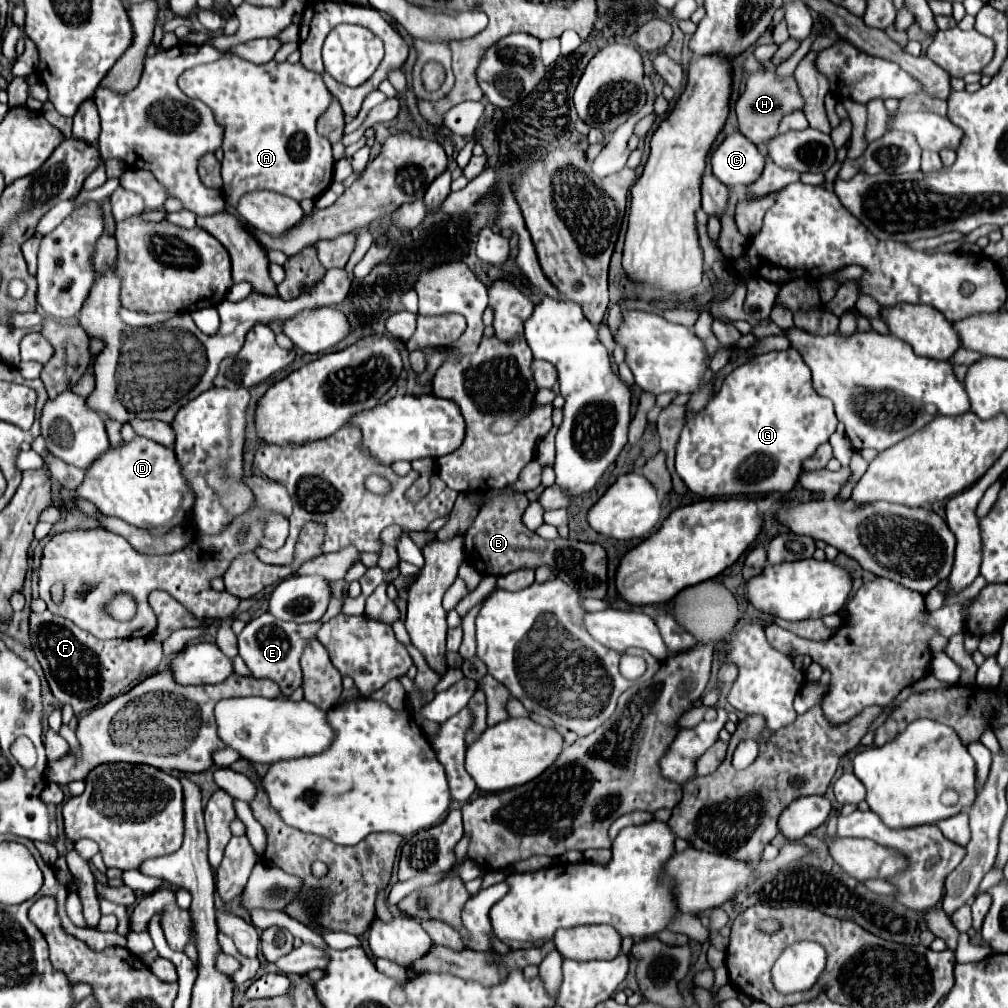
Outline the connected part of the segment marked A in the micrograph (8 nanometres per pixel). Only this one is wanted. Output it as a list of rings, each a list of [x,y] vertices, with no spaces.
[[[224,55],[220,61],[210,65],[198,65],[184,71],[178,79],[178,87],[192,99],[204,101],[212,111],[216,121],[224,127],[224,159],[222,159],[222,189],[228,189],[224,195],[228,205],[236,205],[242,195],[252,191],[274,191],[288,195],[296,201],[318,199],[332,183],[332,147],[330,141],[316,133],[316,119],[330,105],[330,91],[326,89],[322,75],[292,65],[288,61],[266,65],[252,65],[232,55]]]

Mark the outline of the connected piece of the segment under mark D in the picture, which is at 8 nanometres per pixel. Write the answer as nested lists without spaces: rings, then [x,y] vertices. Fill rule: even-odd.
[[[136,437],[134,441],[104,453],[88,469],[76,495],[94,503],[96,509],[108,517],[118,517],[130,525],[155,533],[184,524],[194,515],[194,491],[182,475],[174,451],[144,437]],[[180,509],[186,514],[182,523],[179,523]]]

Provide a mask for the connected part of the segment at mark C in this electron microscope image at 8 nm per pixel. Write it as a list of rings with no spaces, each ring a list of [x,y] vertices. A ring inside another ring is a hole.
[[[738,131],[724,137],[724,141],[714,149],[710,161],[712,173],[730,189],[754,183],[764,169],[764,155]]]

